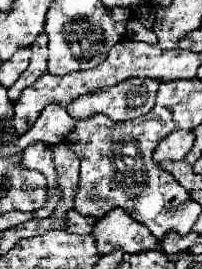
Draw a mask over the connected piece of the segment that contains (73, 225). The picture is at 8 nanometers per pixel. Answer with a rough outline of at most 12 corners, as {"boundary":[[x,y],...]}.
{"boundary":[[75,209],[67,213],[65,231],[87,235],[95,217],[85,217]]}

